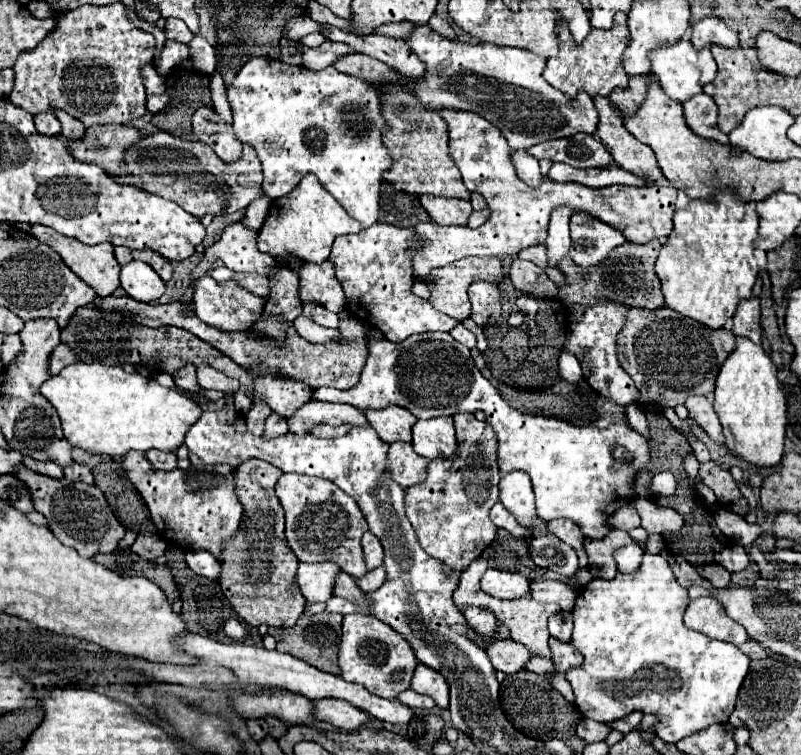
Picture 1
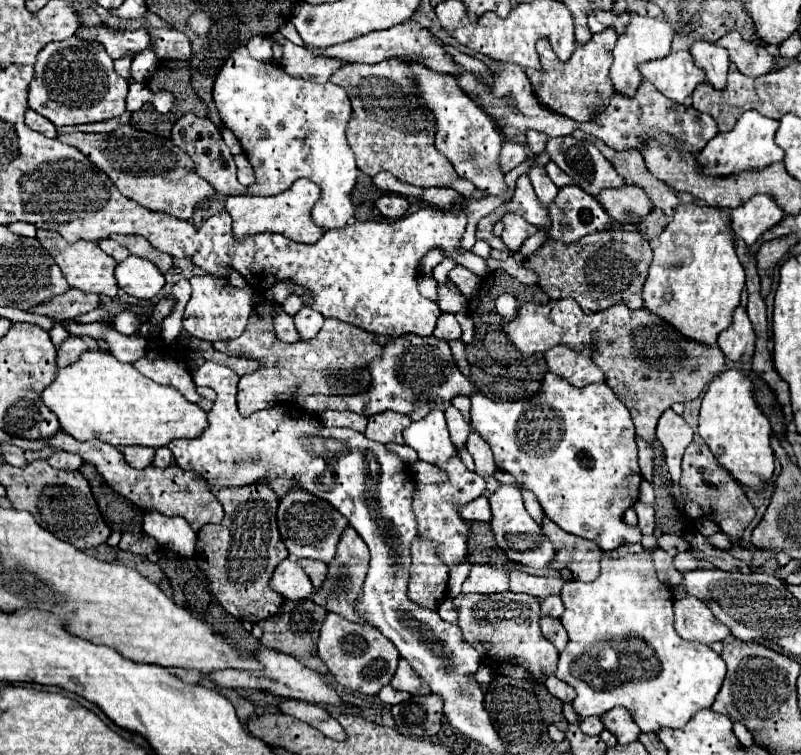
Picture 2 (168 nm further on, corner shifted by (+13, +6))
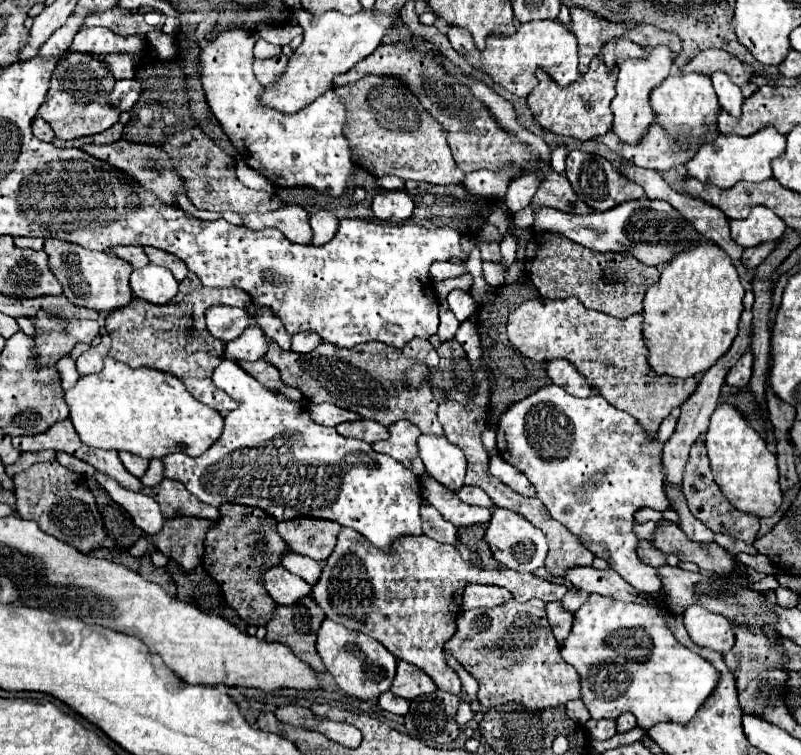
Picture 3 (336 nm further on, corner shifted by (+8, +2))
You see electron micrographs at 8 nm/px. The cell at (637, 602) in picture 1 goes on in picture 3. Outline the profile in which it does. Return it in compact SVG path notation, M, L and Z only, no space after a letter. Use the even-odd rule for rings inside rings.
M589 594L585 604L575 612L575 622L561 646L561 656L577 670L581 678L581 700L585 696L585 706L593 720L611 720L623 712L631 712L637 718L637 726L643 730L649 730L659 722L687 724L721 680L711 662L675 640L663 606L617 602L615 598L605 598L601 594Z

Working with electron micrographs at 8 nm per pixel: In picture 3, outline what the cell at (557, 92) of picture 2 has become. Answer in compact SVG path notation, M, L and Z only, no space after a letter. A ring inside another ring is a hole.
M601 56L593 60L589 70L569 86L557 86L557 82L553 82L549 74L545 74L545 70L537 70L537 78L539 78L539 84L527 96L527 104L533 112L533 118L545 130L561 136L573 136L579 140L591 140L593 136L605 134L611 128L613 112L609 104L615 94L615 76L613 72L609 72Z

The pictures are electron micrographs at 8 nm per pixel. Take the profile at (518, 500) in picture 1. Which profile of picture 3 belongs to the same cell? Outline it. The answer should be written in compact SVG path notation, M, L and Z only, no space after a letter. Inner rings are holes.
M505 508L493 510L493 518L485 532L485 540L497 562L519 572L535 572L537 568L541 568L547 556L547 548L549 548L547 538L545 534L541 534L541 530L529 524L529 520L521 518L521 514L515 514L513 510L505 510Z

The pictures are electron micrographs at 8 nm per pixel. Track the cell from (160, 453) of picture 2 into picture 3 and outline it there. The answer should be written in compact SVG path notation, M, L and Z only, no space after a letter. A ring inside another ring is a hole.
M151 460L147 472L141 476L141 482L145 482L145 486L155 486L165 478L165 466L163 460Z

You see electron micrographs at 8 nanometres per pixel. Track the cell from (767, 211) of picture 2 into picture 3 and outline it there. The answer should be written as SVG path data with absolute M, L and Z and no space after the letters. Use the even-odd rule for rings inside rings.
M755 206L747 218L731 220L731 238L743 248L777 240L785 230L785 222L767 206Z

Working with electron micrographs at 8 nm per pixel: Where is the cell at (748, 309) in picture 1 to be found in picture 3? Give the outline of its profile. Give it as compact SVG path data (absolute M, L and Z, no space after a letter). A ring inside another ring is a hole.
M747 350L747 352L737 360L737 364L729 370L729 374L727 374L727 384L737 386L737 388L743 388L743 386L749 384L751 372L753 372L753 354L751 354L751 350Z

